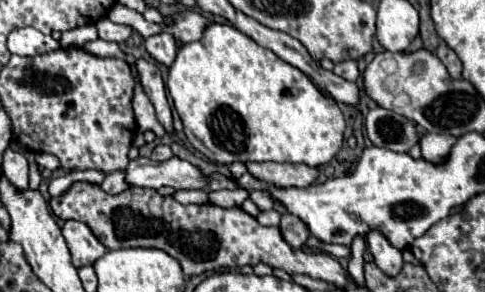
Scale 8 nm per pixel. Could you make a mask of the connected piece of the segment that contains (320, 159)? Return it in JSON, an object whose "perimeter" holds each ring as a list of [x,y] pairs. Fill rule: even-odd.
{"perimeter":[[[213,23],[205,29],[203,33],[203,39],[195,41],[195,43],[187,43],[183,45],[179,51],[177,51],[177,59],[175,63],[169,67],[169,79],[167,79],[167,87],[169,87],[169,93],[171,93],[171,99],[173,99],[173,105],[183,121],[183,131],[187,135],[187,141],[203,151],[203,149],[209,149],[209,153],[215,155],[215,159],[223,165],[231,165],[233,161],[243,161],[243,163],[249,163],[249,161],[277,161],[277,163],[305,163],[305,165],[311,165],[311,167],[319,167],[319,165],[325,165],[329,163],[335,153],[339,151],[339,147],[343,145],[343,131],[345,131],[345,119],[343,119],[343,113],[341,109],[337,107],[335,99],[329,97],[329,95],[323,95],[315,83],[299,69],[295,69],[293,65],[287,65],[283,59],[275,57],[275,53],[271,53],[269,49],[263,49],[261,45],[257,45],[251,37],[247,37],[245,33],[241,33],[239,29],[235,27],[229,27],[229,25],[219,25],[219,23]]]}

